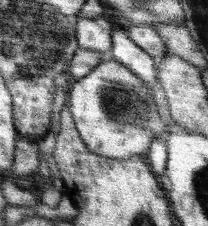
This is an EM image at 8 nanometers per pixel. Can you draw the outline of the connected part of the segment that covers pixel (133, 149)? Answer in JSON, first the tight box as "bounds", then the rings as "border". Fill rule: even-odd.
{"bounds":[68,56,170,161],"border":[[[110,56],[72,85],[69,91],[68,108],[85,145],[101,157],[109,157],[119,161],[129,159],[134,155],[147,155],[151,142],[156,137],[163,138],[165,142],[166,131],[170,127],[163,122],[159,115],[157,103],[154,101],[149,86],[134,71],[129,70],[126,65],[119,63],[117,60],[111,59]]]}

